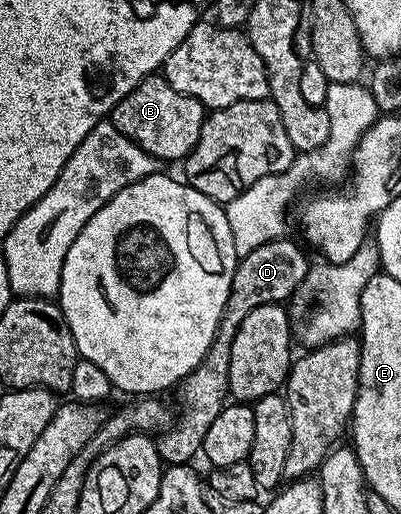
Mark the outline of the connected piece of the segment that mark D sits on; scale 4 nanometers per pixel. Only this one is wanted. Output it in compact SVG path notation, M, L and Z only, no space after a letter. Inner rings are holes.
M291 237L265 241L265 245L257 245L253 253L242 256L236 262L233 281L229 285L229 297L219 322L219 332L207 350L203 362L197 369L190 371L174 388L173 394L179 402L177 418L171 426L158 432L155 448L160 459L167 465L187 465L194 455L203 450L205 433L209 433L209 425L213 425L217 413L229 399L229 361L233 349L233 337L237 337L237 329L241 329L241 321L253 313L253 309L270 303L286 304L299 290L309 270L307 255L291 240Z

